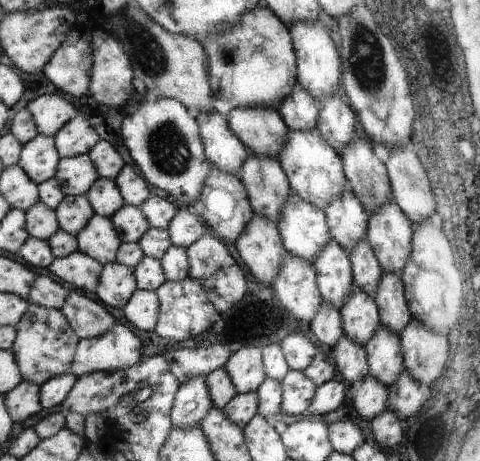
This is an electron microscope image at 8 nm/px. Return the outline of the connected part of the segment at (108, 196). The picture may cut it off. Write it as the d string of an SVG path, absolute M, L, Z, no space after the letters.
M101 177L88 192L88 195L96 214L107 218L115 217L128 204L121 192L119 183L110 178Z

